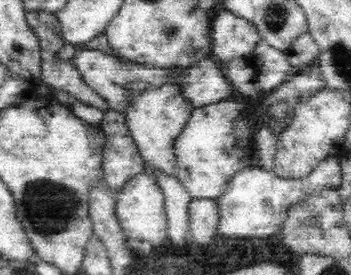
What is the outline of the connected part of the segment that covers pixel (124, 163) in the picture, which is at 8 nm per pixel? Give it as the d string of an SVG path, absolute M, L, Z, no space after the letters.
M107 107L99 112L101 119L98 121L98 136L102 138L100 146L100 169L102 177L115 192L128 178L142 173L144 158L140 155L136 144L129 136L123 115L118 110Z

